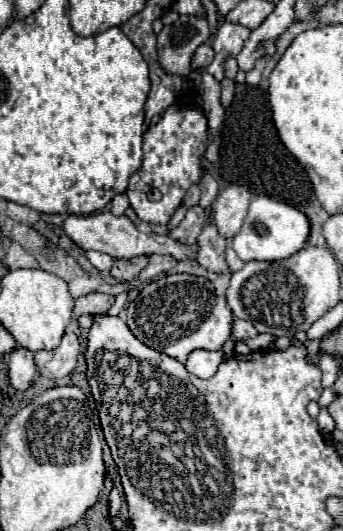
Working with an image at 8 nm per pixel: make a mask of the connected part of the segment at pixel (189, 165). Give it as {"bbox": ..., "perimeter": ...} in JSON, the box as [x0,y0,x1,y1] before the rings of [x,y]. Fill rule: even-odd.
{"bbox":[127,104,207,224],"perimeter":[[[177,104],[169,106],[157,124],[149,126],[143,136],[143,164],[137,172],[139,182],[129,182],[127,196],[143,222],[167,224],[175,210],[181,206],[183,196],[191,184],[201,180],[203,168],[199,156],[207,148],[207,118],[201,110],[193,106],[179,108]],[[151,188],[157,188],[161,196],[155,196]]]}

